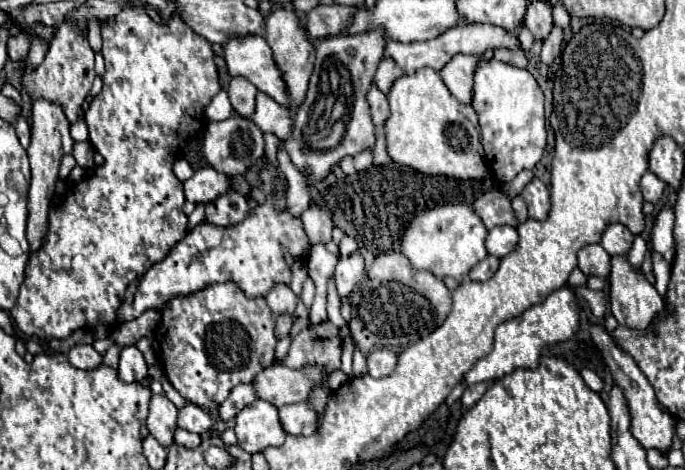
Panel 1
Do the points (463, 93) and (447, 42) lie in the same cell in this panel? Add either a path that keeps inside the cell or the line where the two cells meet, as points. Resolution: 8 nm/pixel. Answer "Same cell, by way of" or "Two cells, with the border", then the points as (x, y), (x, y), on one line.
Two cells, with the border (438, 71), (441, 71), (441, 68), (455, 54), (479, 57)

